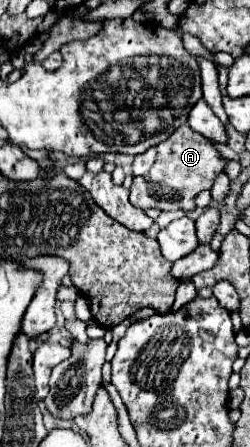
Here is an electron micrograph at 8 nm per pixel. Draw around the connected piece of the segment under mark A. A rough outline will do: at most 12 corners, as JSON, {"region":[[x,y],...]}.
{"region":[[182,124],[136,176],[138,208],[194,210],[224,170],[208,138]]}

